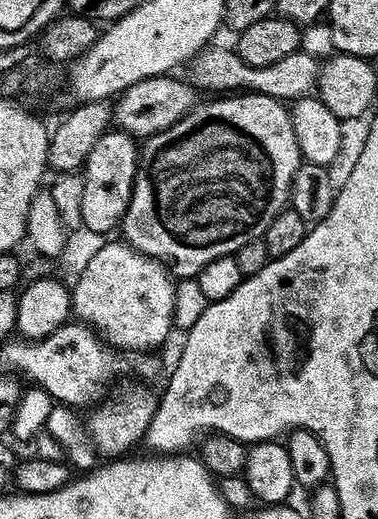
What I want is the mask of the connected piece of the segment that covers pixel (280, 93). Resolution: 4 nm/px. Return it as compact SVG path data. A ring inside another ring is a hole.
M205 47L190 62L190 68L192 68L190 81L197 90L213 89L213 94L216 95L224 95L236 90L251 91L279 97L281 101L291 103L298 97L309 96L317 88L320 79L321 62L315 61L310 54L304 52L297 51L286 55L284 59L278 60L278 63L271 63L270 66L256 67L246 64L235 48Z

